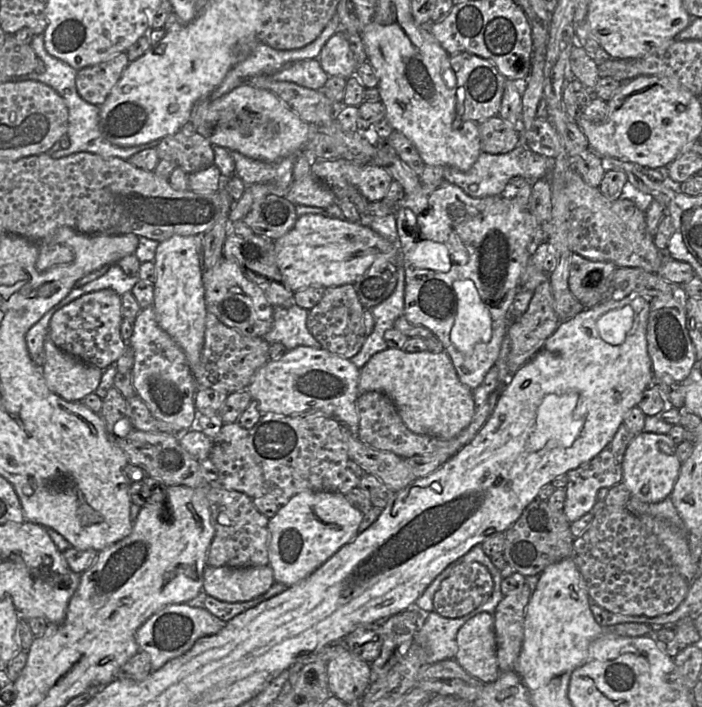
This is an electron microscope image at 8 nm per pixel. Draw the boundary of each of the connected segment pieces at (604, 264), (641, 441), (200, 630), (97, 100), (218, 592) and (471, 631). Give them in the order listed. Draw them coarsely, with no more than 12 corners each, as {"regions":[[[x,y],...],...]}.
{"regions":[[[572,252],[569,289],[586,308],[610,299],[616,265]],[[668,434],[629,444],[622,482],[644,503],[669,497],[682,463]],[[170,604],[136,631],[152,670],[226,625],[205,607]],[[125,51],[78,70],[79,95],[102,105],[129,63]],[[270,565],[206,566],[203,591],[252,600],[275,583]],[[482,612],[457,633],[456,661],[489,683],[499,674],[494,620]]]}

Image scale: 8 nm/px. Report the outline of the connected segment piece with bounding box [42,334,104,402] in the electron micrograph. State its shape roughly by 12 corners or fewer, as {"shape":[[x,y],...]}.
{"shape":[[44,343],[49,389],[81,402],[98,388],[104,370]]}

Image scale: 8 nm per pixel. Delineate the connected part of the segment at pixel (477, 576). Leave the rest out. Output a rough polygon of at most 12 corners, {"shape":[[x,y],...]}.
{"shape":[[461,563],[434,594],[434,611],[463,617],[491,597],[483,564]]}

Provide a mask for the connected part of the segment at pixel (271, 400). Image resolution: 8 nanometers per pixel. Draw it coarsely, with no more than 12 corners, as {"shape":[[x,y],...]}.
{"shape":[[324,348],[269,360],[247,387],[261,413],[320,410],[358,436],[360,370]]}

